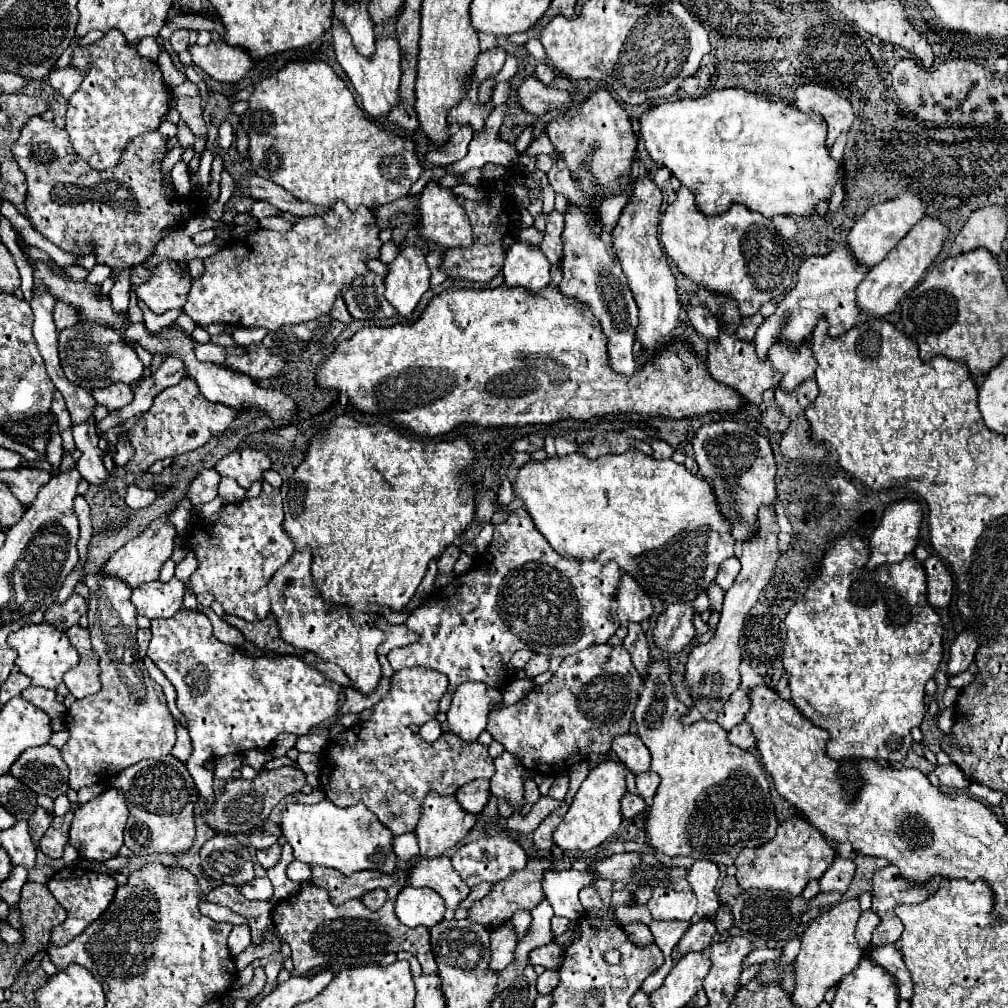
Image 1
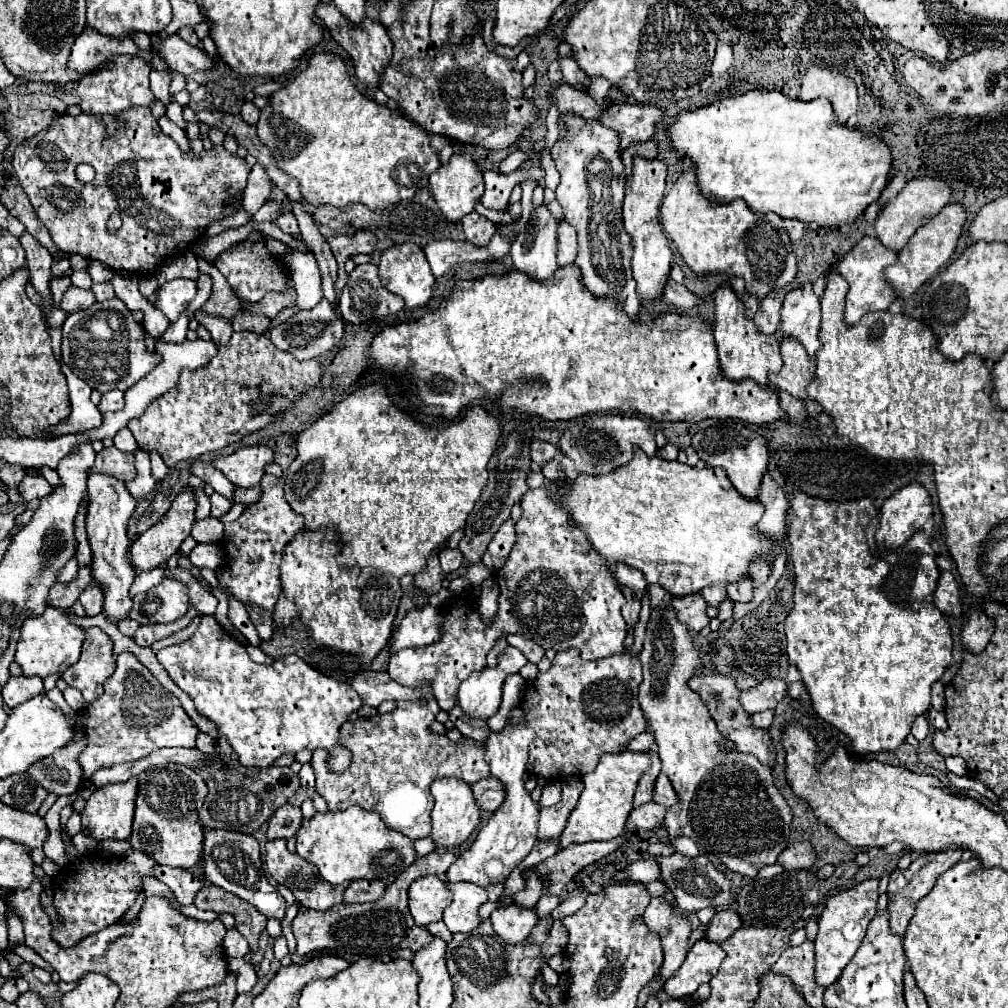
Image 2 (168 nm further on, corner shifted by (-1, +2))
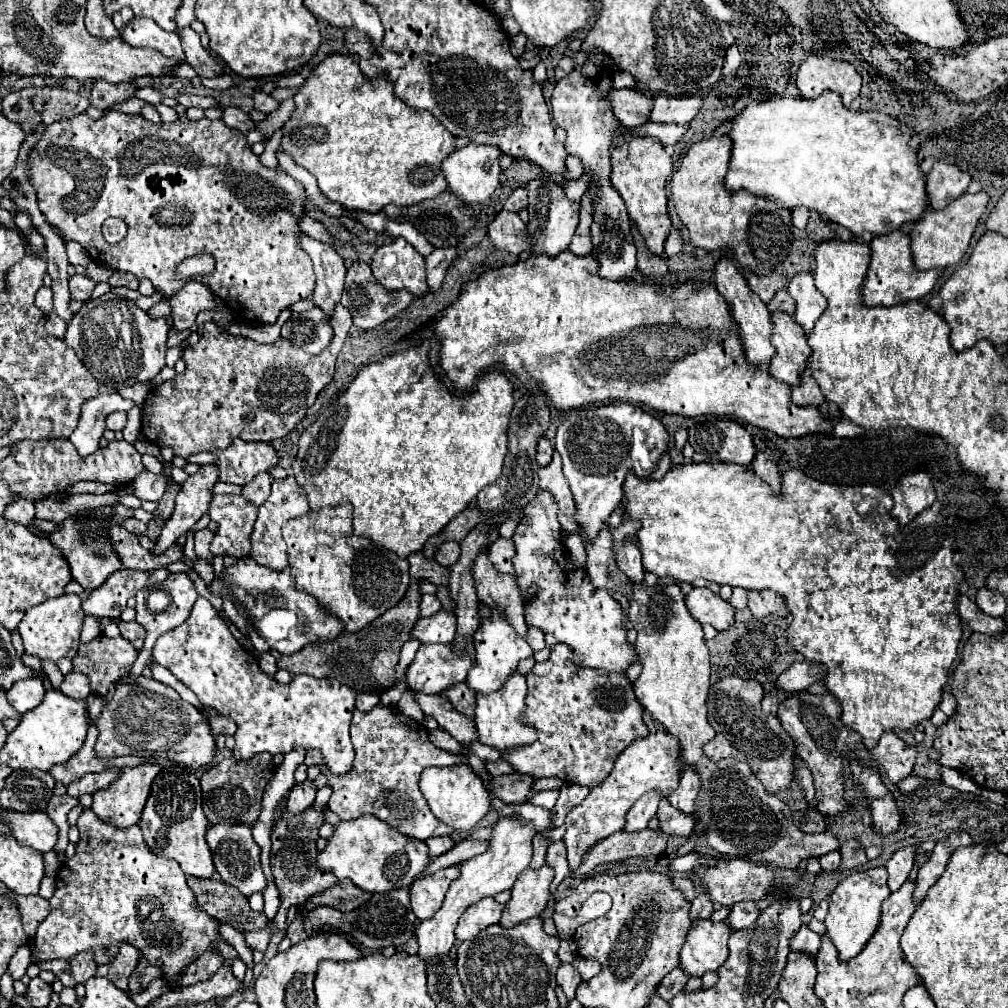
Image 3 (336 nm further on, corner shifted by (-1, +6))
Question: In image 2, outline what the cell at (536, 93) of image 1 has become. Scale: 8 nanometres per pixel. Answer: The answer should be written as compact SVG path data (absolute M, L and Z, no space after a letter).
M568 84L560 86L554 94L550 94L550 100L558 104L560 112L574 112L588 120L600 120L610 106L610 102L596 102L588 92L576 90Z

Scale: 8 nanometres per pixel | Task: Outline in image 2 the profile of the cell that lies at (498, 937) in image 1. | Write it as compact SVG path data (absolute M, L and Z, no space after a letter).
M514 902L510 906L494 910L490 922L494 926L494 932L508 944L520 944L528 938L530 930L536 926L538 914L536 908L524 908Z

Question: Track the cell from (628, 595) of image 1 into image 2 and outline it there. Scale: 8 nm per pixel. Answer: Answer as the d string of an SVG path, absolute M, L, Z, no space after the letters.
M616 564L616 572L614 572L614 576L618 578L620 584L632 588L634 594L636 594L638 598L644 596L648 582L646 582L644 574L642 574L638 568L632 568L632 566L626 566L626 564Z

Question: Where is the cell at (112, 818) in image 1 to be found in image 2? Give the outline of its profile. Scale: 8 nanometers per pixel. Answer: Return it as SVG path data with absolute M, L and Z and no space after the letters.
M130 778L128 782L108 784L98 788L86 802L82 812L82 832L96 840L128 840L132 832L134 818L134 802L138 794L138 778Z

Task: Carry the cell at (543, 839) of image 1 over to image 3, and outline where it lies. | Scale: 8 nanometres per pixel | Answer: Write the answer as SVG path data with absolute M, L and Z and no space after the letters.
M564 784L560 788L560 796L556 806L552 808L552 824L554 826L562 826L566 814L578 806L586 796L588 796L588 786L578 786L578 784Z

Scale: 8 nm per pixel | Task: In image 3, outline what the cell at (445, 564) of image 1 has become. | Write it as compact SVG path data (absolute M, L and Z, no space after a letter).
M444 542L438 550L436 550L436 562L450 568L452 564L456 564L460 558L460 546L458 542Z

